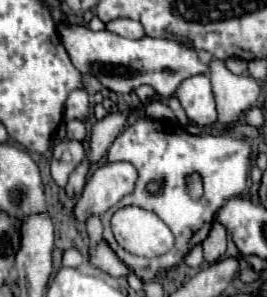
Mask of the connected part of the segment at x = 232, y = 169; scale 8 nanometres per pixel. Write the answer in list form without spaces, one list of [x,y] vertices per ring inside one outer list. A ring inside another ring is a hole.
[[[139,116],[135,124],[125,128],[113,142],[113,146],[107,152],[107,162],[119,162],[119,160],[129,160],[137,166],[139,174],[143,174],[143,182],[137,184],[135,194],[125,196],[119,200],[111,210],[107,210],[101,220],[105,226],[103,238],[111,246],[111,250],[143,280],[153,280],[157,272],[161,270],[161,258],[137,258],[135,254],[123,252],[119,244],[113,240],[111,228],[109,228],[109,218],[115,210],[119,210],[125,204],[137,204],[141,208],[147,208],[155,212],[173,232],[175,236],[175,246],[171,252],[163,254],[163,270],[169,270],[183,262],[187,252],[197,244],[203,242],[215,222],[215,216],[226,201],[235,196],[241,196],[245,190],[247,182],[247,172],[251,168],[251,142],[245,138],[231,138],[227,134],[223,136],[193,136],[185,128],[181,128],[173,120],[151,120],[147,116]],[[199,174],[203,180],[203,196],[199,200],[193,200],[187,192],[187,176]],[[149,182],[159,182],[163,188],[159,192],[145,192],[145,184]]]

